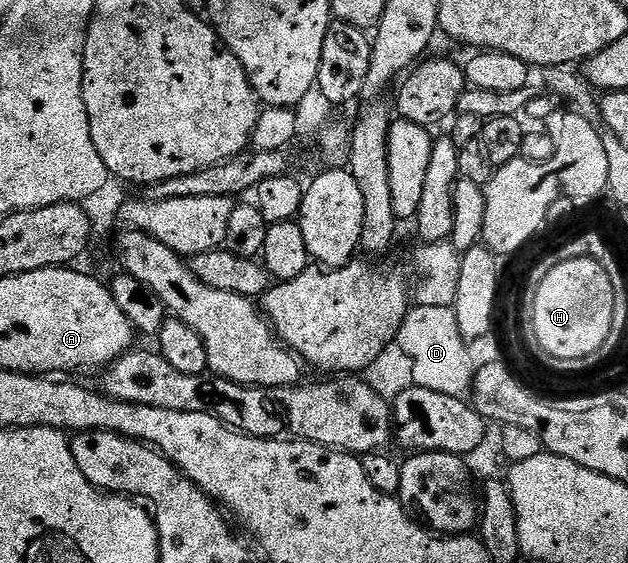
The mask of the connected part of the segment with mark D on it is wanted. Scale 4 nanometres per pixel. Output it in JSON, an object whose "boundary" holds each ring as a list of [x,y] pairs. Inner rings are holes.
{"boundary":[[[427,306],[410,308],[409,313],[404,317],[403,327],[400,328],[396,342],[413,361],[413,377],[411,379],[414,384],[427,387],[428,390],[439,391],[440,394],[448,394],[451,397],[464,396],[472,388],[477,363],[474,363],[469,351],[470,346],[459,331],[452,308]]]}

